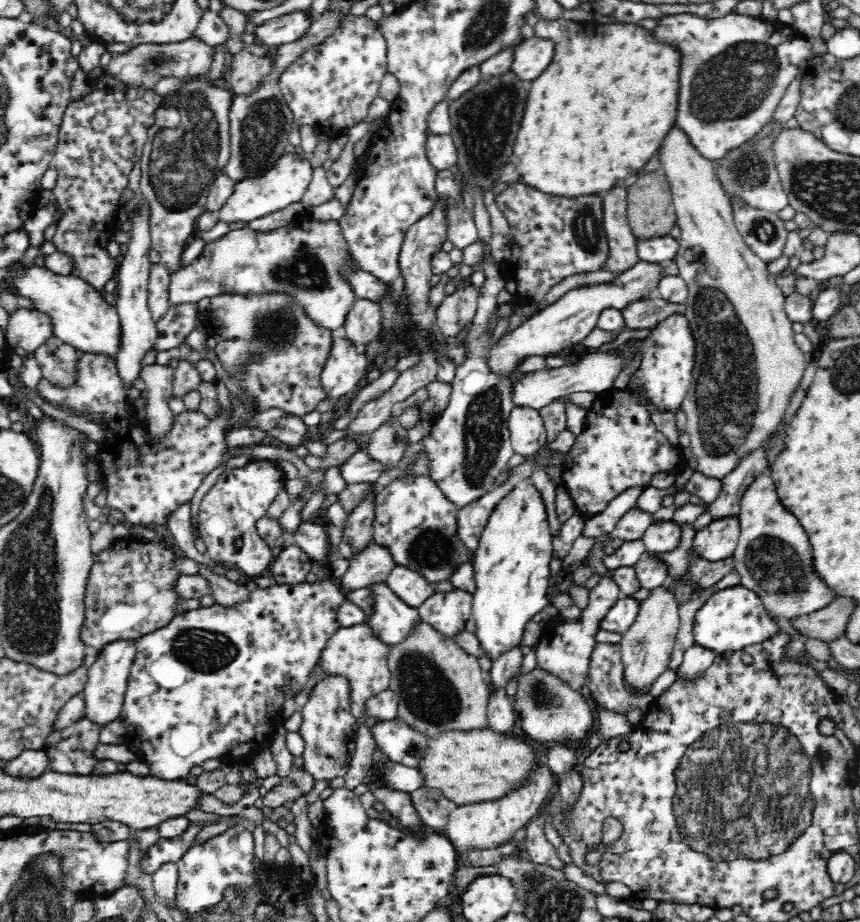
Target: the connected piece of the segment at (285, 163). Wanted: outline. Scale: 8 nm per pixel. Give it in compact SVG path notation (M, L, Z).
M286 153L276 162L276 166L258 180L242 180L235 184L234 195L220 210L220 221L233 225L246 225L287 208L290 204L301 202L312 182L314 168L310 156L298 153Z

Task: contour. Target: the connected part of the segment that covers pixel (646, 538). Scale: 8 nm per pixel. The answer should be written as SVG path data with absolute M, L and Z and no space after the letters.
M673 519L655 520L641 538L645 549L652 552L668 552L680 541L683 534L682 526Z

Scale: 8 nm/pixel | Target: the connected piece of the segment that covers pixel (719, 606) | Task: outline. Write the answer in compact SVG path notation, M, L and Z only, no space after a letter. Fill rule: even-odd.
M739 584L715 592L696 610L691 637L696 646L723 655L766 640L776 629L778 626L764 606L764 601L753 590Z

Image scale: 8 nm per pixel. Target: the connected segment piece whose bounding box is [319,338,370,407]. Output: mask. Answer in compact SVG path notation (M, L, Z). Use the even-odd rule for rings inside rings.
M347 338L334 340L335 348L319 376L323 401L332 407L338 404L342 396L353 392L370 367L365 354L348 342Z

